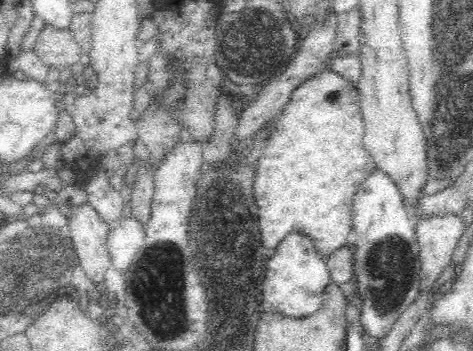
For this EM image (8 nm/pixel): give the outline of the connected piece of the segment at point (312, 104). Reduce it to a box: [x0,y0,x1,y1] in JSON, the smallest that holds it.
[254,70,376,258]

